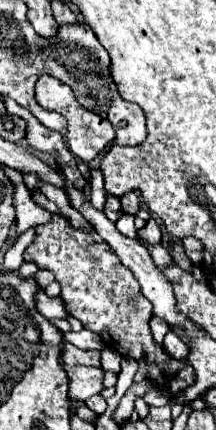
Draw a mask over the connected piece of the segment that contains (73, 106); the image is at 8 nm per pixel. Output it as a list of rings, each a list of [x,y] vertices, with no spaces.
[[[42,74],[38,78],[38,86],[36,86],[36,100],[38,100],[38,104],[42,104],[42,108],[60,112],[68,120],[68,128],[66,128],[66,134],[64,134],[64,142],[68,144],[68,148],[72,150],[74,156],[80,156],[82,158],[82,162],[88,162],[88,160],[96,158],[114,140],[114,128],[112,128],[112,124],[106,122],[104,118],[100,118],[98,114],[86,110],[76,100],[72,88],[66,86],[64,82],[60,82],[60,80],[56,80],[56,78],[48,76],[48,74]]]

